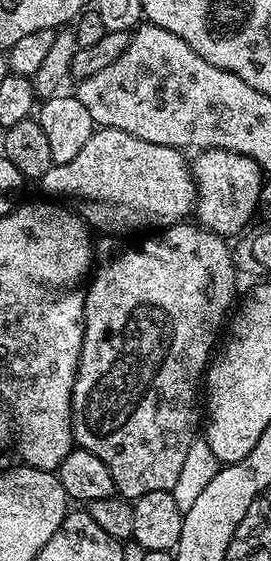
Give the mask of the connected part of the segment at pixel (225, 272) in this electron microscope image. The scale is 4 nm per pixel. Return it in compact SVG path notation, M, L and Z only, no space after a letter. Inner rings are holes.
M180 223L164 228L154 235L147 235L140 245L131 245L112 257L94 266L89 280L85 285L83 295L83 342L77 375L73 383L71 396L71 432L73 441L78 448L93 451L105 467L109 467L109 475L113 475L113 483L118 496L124 499L134 499L141 495L149 495L149 491L171 490L173 483L181 476L181 466L185 463L185 454L197 439L201 429L201 386L205 381L207 366L213 356L213 350L224 332L229 321L235 301L235 277L237 266L233 256L232 246L217 233L210 233L198 223Z

